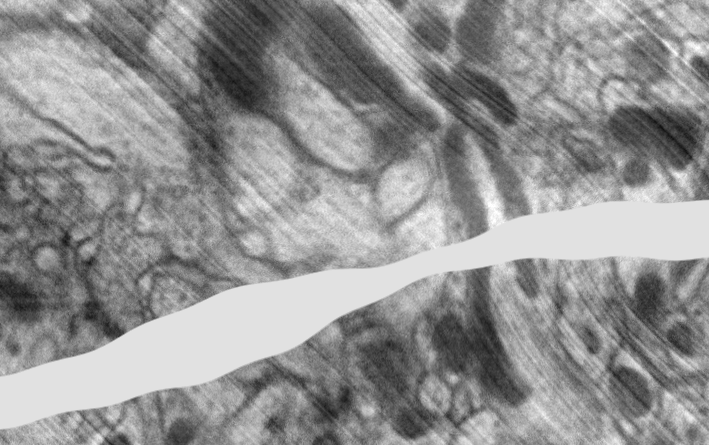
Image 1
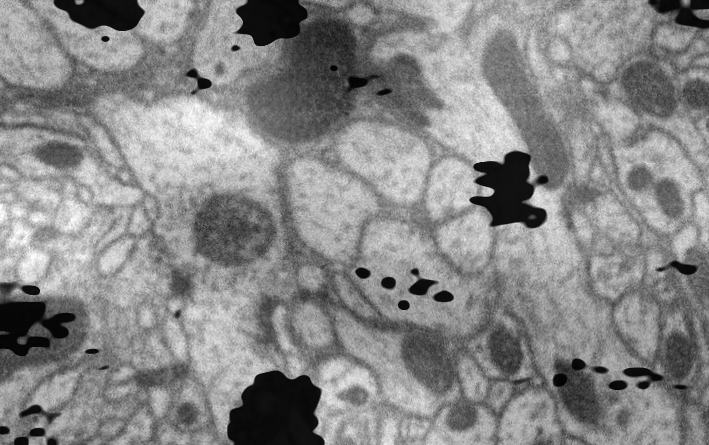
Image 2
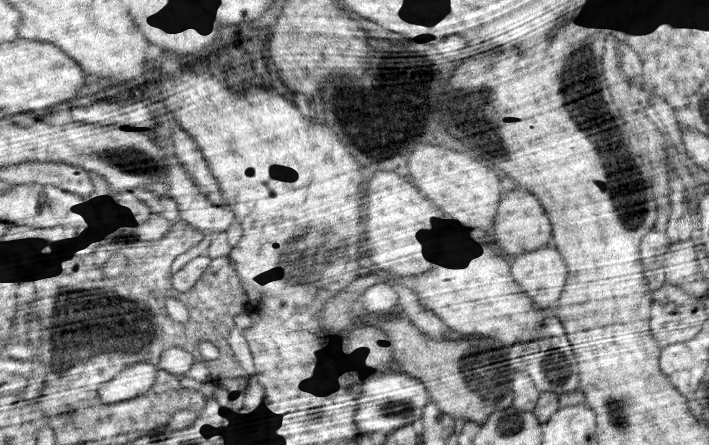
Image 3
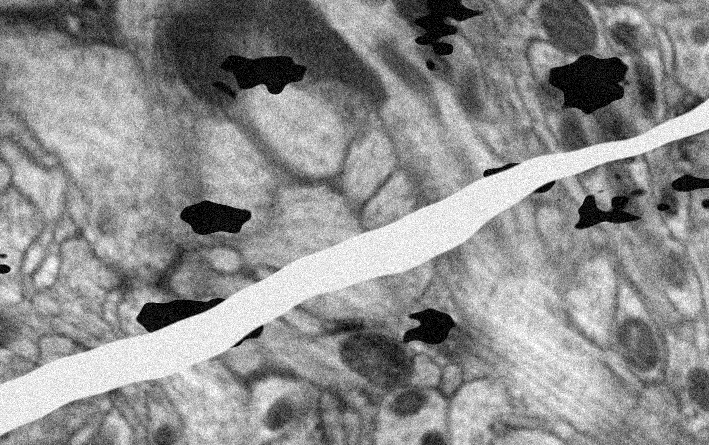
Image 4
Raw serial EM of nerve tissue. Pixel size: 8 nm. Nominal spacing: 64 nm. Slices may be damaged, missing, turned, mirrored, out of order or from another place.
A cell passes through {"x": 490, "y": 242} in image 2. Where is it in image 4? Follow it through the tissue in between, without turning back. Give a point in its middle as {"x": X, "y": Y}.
{"x": 391, "y": 211}

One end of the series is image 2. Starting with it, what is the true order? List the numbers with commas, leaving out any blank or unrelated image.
2, 3, 4, 1

